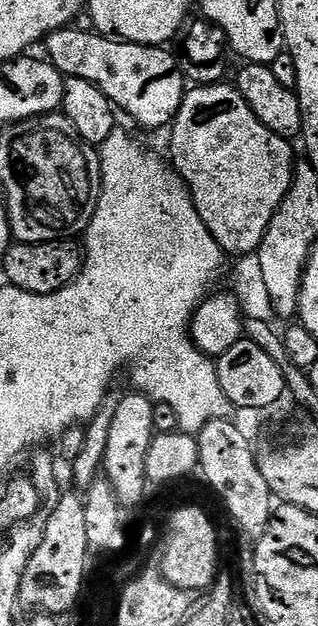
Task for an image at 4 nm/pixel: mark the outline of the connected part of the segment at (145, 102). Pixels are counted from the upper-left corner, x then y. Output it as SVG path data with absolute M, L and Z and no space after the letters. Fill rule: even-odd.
M69 26L59 28L58 31L47 36L43 41L42 48L48 51L46 53L48 63L53 64L59 70L61 76L65 78L69 76L86 78L86 82L98 86L98 90L102 90L102 94L106 94L106 98L111 100L121 113L129 112L142 127L167 129L172 121L176 119L186 91L186 77L181 72L180 63L177 62L175 55L164 46L131 44L125 40L101 36L95 30L87 31L79 32L76 26Z

